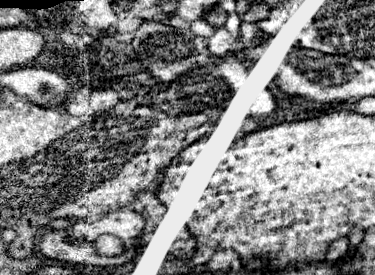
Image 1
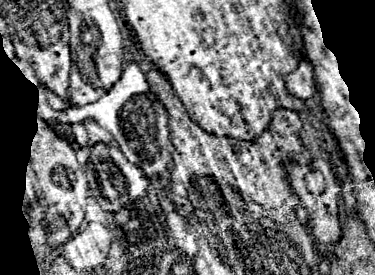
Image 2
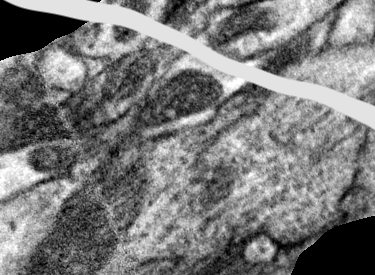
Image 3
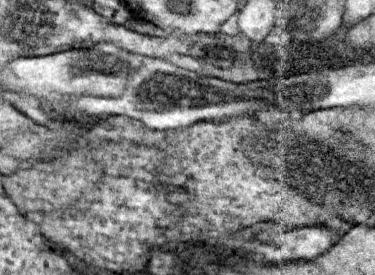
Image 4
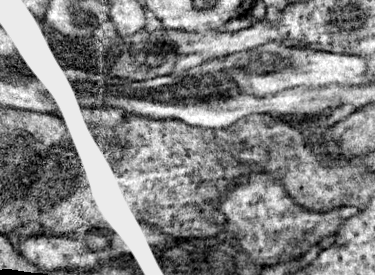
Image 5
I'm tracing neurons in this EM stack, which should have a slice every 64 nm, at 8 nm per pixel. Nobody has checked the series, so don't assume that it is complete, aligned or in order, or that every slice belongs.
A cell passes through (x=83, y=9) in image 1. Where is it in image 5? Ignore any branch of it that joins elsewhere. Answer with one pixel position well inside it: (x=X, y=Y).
(x=128, y=13)

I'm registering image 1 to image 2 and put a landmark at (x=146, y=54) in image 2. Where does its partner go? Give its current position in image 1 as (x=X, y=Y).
(x=287, y=122)

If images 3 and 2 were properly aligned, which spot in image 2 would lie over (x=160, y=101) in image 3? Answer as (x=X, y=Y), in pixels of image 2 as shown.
(x=140, y=154)

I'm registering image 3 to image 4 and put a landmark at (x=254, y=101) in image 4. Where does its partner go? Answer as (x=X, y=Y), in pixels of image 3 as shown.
(x=107, y=144)

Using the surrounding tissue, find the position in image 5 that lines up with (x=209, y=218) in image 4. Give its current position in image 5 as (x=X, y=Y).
(x=174, y=213)

